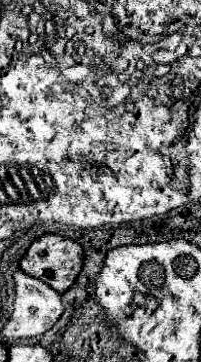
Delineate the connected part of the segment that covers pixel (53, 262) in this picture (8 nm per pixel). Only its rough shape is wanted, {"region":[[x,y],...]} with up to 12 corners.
{"region":[[58,234],[34,240],[20,270],[64,294],[84,252]]}

